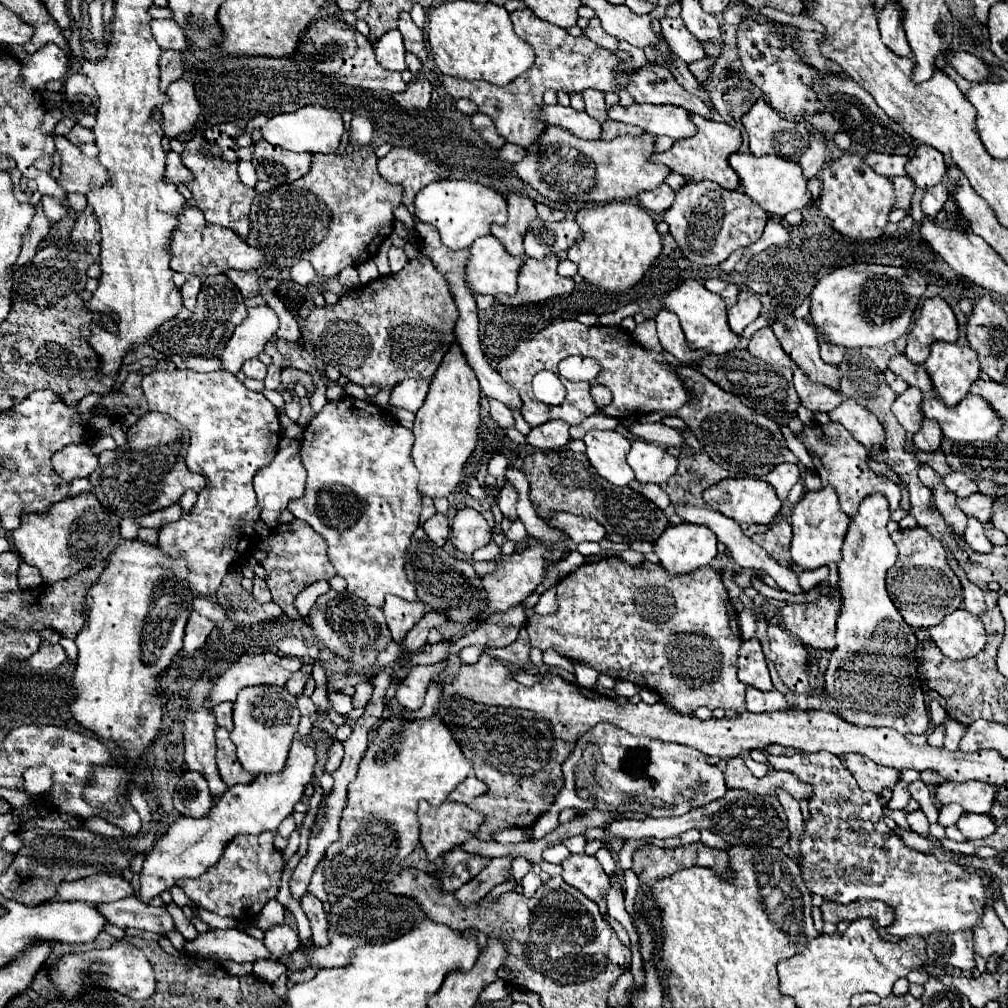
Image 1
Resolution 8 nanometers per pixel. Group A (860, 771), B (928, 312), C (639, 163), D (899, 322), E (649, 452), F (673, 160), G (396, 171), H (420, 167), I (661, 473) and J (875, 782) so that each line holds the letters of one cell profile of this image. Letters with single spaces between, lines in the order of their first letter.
A J
B
C
D
E I
F
G H

